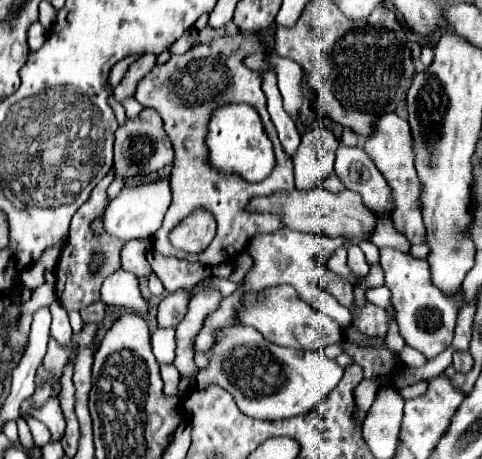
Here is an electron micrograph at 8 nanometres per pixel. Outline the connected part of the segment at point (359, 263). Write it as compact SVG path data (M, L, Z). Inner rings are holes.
M349 243L349 245L347 245L347 253L349 253L349 261L347 261L347 263L349 263L351 271L353 271L355 275L359 275L359 277L365 277L367 271L369 271L369 263L365 261L363 251L361 251L357 245Z

